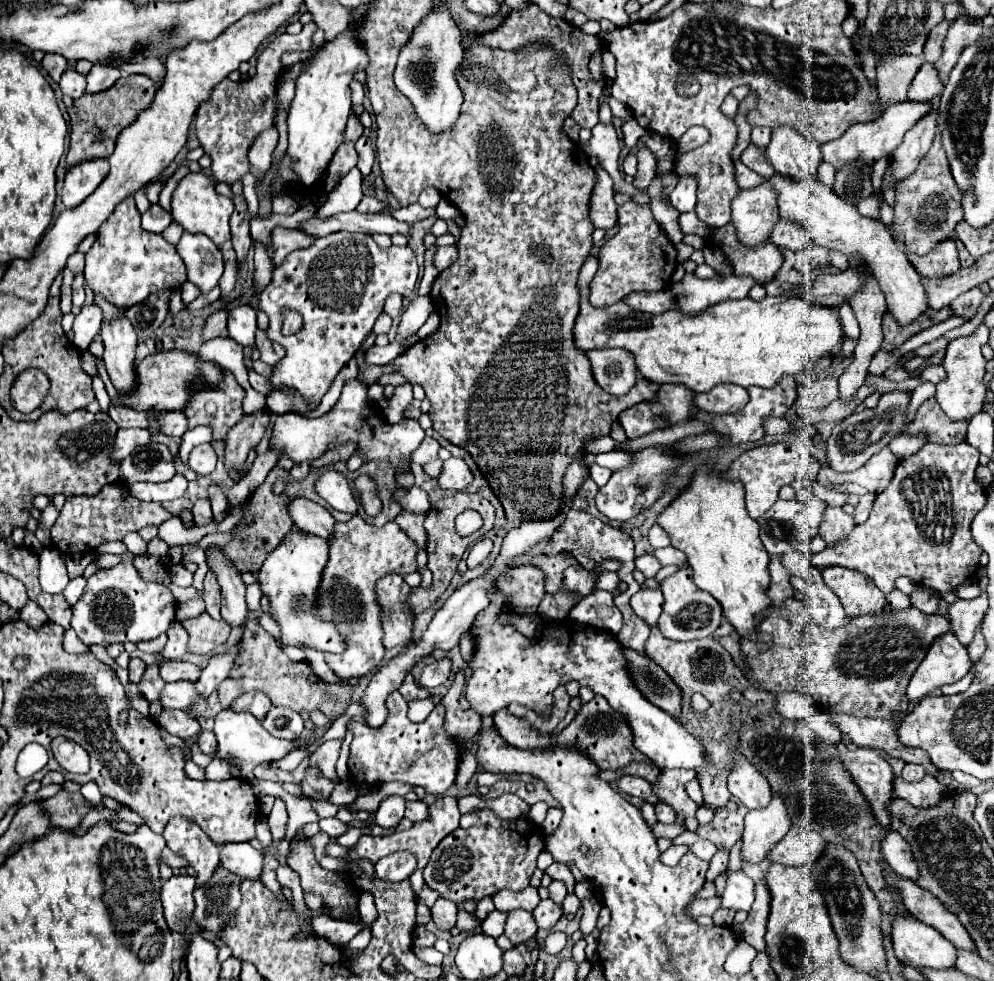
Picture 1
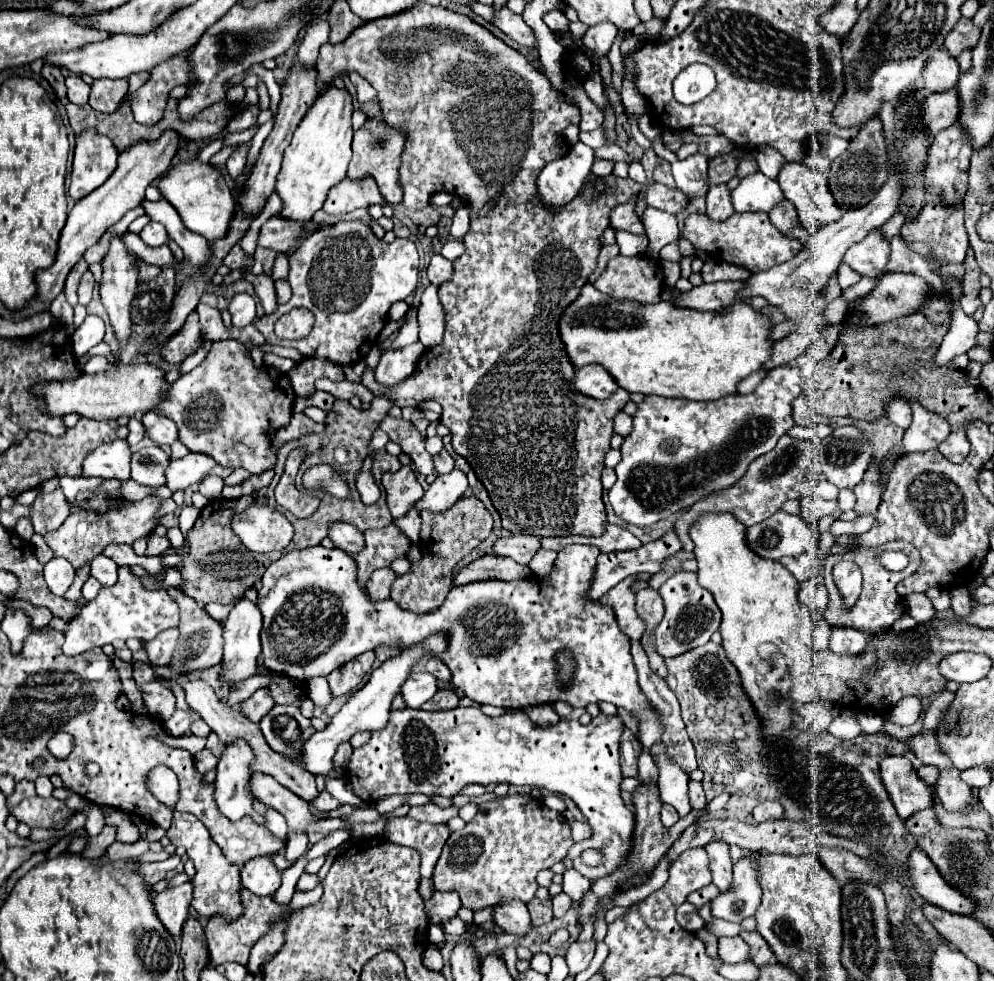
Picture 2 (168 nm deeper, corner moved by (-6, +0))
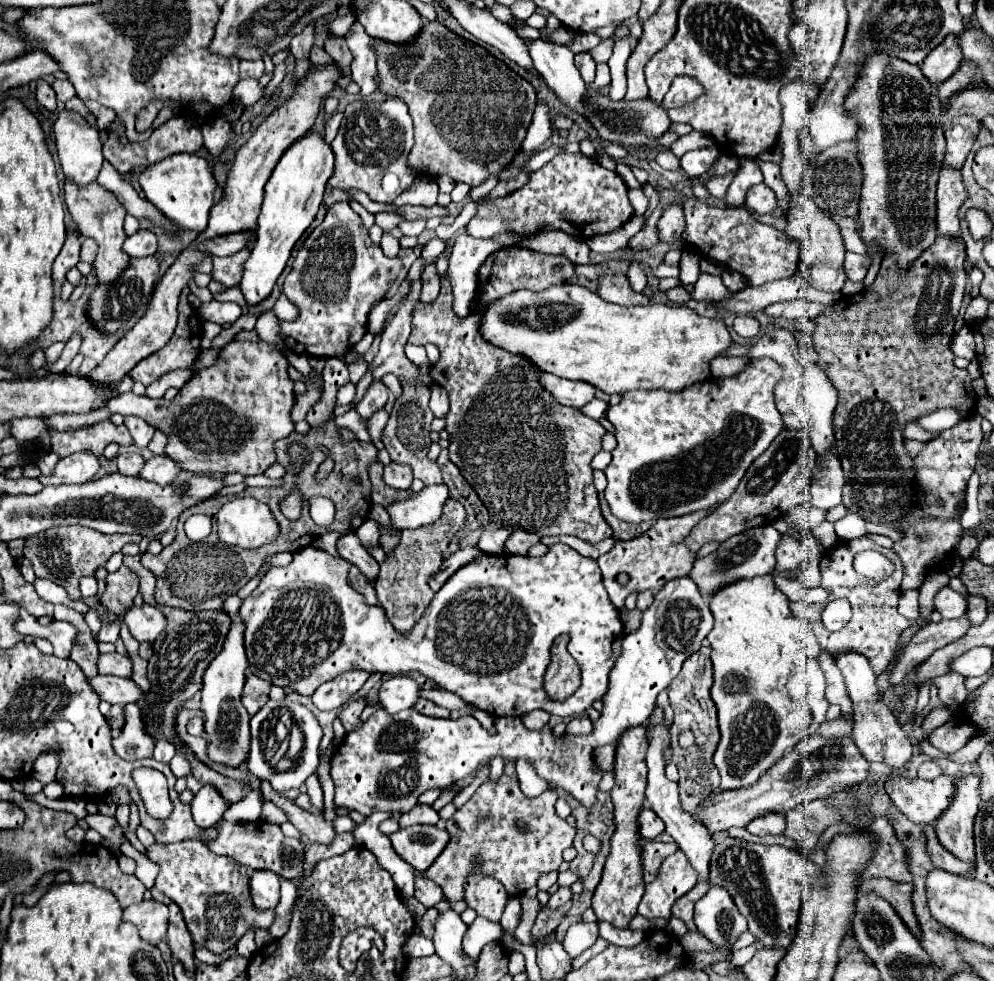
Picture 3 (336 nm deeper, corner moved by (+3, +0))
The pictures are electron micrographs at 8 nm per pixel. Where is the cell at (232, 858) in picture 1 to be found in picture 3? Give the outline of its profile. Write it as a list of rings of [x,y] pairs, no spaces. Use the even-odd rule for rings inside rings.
[[[251,872],[251,896],[257,910],[271,910],[279,904],[279,878],[273,872]]]

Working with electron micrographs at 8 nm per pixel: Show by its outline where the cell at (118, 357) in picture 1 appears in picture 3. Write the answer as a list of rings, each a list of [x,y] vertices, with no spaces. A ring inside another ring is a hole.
[[[65,180],[63,190],[65,190],[65,204],[69,208],[73,222],[77,224],[77,230],[83,236],[93,238],[99,244],[99,254],[93,262],[93,266],[97,268],[97,280],[99,282],[115,280],[119,276],[119,272],[123,272],[127,268],[127,262],[129,262],[129,256],[121,250],[121,246],[125,242],[123,218],[125,218],[127,210],[123,208],[123,204],[119,204],[119,200],[115,200],[115,196],[111,192],[107,192],[97,182],[91,182],[87,186],[79,186],[71,180]]]

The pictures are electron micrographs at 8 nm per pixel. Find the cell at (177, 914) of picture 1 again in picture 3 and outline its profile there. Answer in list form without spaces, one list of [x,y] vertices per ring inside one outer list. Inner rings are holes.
[[[143,900],[123,910],[123,920],[137,926],[139,936],[149,944],[159,944],[167,932],[169,908],[155,900]]]

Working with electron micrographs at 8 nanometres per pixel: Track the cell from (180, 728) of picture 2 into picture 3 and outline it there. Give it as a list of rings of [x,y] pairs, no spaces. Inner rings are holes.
[[[159,740],[159,742],[155,744],[155,754],[153,754],[153,758],[155,758],[155,760],[159,760],[159,762],[165,762],[165,764],[169,764],[173,756],[175,756],[175,746],[173,746],[171,742]]]

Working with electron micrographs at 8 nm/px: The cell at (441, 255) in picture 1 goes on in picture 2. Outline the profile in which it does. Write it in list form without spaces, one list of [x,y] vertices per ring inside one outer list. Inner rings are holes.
[[[434,254],[432,260],[430,260],[430,266],[428,266],[428,280],[432,284],[440,286],[442,282],[452,278],[452,268],[454,268],[452,260],[444,258],[442,254]]]

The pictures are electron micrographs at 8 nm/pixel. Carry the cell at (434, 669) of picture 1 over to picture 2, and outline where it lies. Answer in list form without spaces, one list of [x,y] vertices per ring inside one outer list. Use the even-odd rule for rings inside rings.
[[[430,672],[410,674],[402,686],[402,696],[408,708],[420,708],[438,692],[438,680]]]

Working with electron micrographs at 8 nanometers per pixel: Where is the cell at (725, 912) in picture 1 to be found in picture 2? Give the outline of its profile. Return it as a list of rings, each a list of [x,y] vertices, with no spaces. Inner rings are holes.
[[[750,850],[748,856],[734,864],[734,884],[732,890],[716,896],[712,900],[712,916],[740,922],[746,916],[752,916],[760,906],[760,858],[762,850]]]

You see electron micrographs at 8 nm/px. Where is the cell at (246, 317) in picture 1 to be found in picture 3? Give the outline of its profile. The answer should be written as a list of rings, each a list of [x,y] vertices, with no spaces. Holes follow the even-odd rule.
[[[211,300],[209,304],[201,304],[199,306],[199,316],[205,322],[233,324],[241,316],[241,308],[235,302],[217,302],[217,300]]]

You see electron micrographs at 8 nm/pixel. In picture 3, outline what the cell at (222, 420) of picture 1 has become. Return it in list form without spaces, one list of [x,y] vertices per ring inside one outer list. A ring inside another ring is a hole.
[[[229,342],[221,354],[219,360],[211,368],[203,368],[179,390],[175,400],[153,400],[147,396],[137,396],[133,392],[127,394],[115,394],[103,408],[97,408],[95,412],[87,412],[87,416],[51,416],[45,420],[49,430],[59,432],[73,432],[79,428],[87,428],[91,424],[109,420],[113,414],[123,416],[139,416],[145,422],[149,422],[153,428],[161,430],[167,436],[165,454],[181,464],[187,472],[203,472],[203,474],[231,474],[239,472],[243,476],[257,476],[263,474],[277,458],[273,444],[293,432],[293,420],[291,410],[295,406],[295,392],[293,382],[289,380],[289,362],[287,358],[273,346],[265,342]]]

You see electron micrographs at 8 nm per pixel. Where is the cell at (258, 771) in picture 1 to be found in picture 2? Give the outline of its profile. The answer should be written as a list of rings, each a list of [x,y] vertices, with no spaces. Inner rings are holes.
[[[327,791],[319,793],[319,795],[312,800],[311,805],[321,811],[332,811],[341,806],[340,802]]]

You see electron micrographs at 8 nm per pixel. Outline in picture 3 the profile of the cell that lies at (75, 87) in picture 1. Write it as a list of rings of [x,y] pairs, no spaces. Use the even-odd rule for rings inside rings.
[[[55,80],[55,82],[51,84],[51,88],[55,90],[57,100],[63,102],[63,104],[75,96],[75,88],[73,88],[73,84],[71,84],[69,80]]]

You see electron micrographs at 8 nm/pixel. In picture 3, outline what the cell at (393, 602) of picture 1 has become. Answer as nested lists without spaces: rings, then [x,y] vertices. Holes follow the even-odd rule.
[[[351,566],[351,570],[349,570],[349,580],[347,580],[347,582],[351,584],[353,590],[357,590],[357,592],[365,598],[365,604],[369,604],[369,606],[375,606],[375,604],[377,604],[377,596],[375,596],[373,586],[367,582],[367,578],[365,578],[355,566]]]

